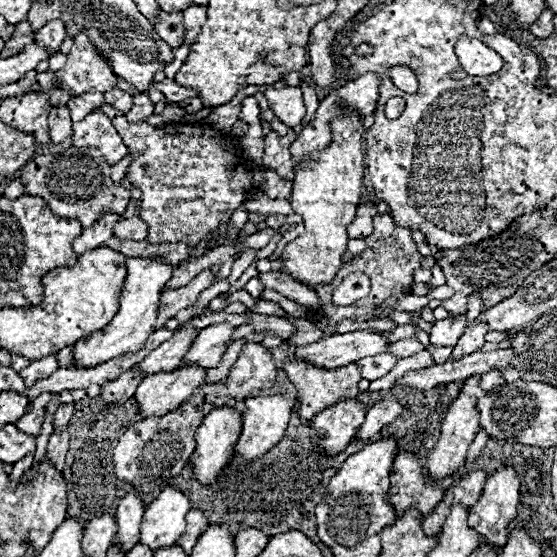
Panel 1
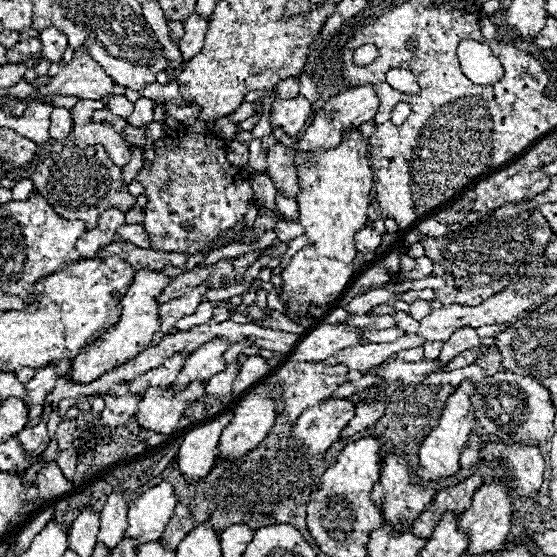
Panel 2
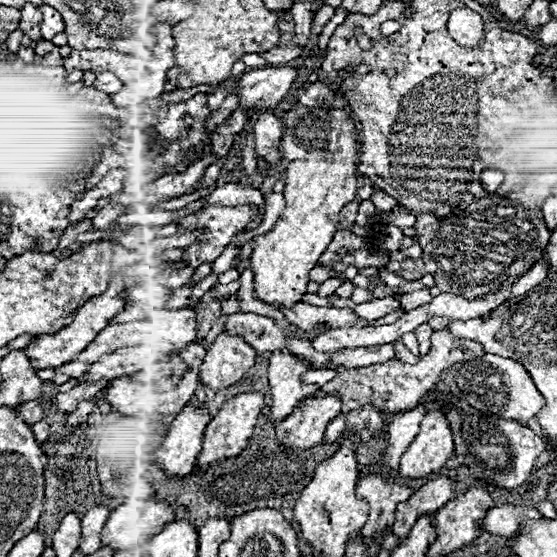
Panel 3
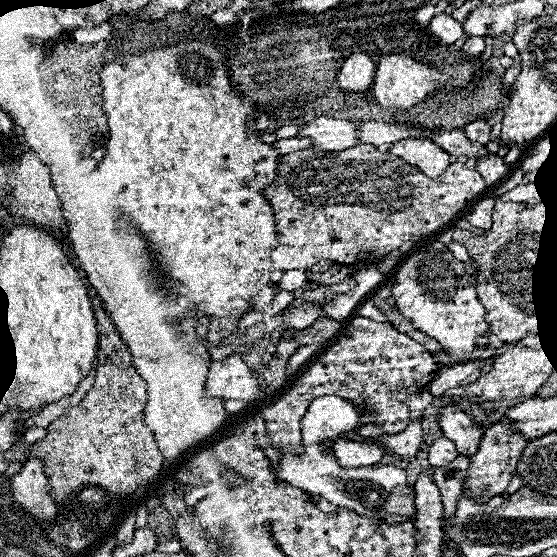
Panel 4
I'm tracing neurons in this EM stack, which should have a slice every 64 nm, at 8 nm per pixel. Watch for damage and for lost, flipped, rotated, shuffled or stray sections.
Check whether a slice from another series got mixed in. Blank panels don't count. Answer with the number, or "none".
4

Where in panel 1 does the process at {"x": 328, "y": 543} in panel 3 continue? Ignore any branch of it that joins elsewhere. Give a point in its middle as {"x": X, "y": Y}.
{"x": 354, "y": 512}

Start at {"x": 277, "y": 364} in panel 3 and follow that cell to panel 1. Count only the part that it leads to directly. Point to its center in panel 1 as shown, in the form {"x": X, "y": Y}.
{"x": 318, "y": 388}

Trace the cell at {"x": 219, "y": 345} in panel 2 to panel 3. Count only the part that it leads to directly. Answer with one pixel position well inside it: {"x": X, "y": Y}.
{"x": 173, "y": 330}

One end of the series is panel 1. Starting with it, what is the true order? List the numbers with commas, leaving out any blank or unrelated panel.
1, 2, 3

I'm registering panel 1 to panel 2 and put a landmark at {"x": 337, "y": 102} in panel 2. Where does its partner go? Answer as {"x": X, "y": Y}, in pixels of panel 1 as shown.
{"x": 334, "y": 98}

